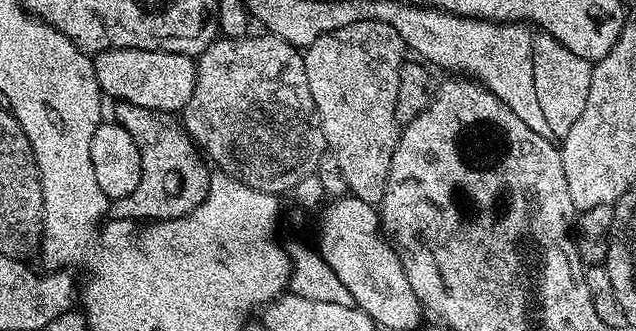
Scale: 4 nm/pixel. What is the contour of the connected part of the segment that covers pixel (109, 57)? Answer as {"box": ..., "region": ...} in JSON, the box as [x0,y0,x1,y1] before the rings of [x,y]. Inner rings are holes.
{"box":[93,49,196,112],"region":[[[112,49],[93,56],[98,88],[103,96],[119,103],[140,105],[144,109],[181,112],[192,97],[196,85],[196,63],[189,55],[145,51],[144,49]]]}

